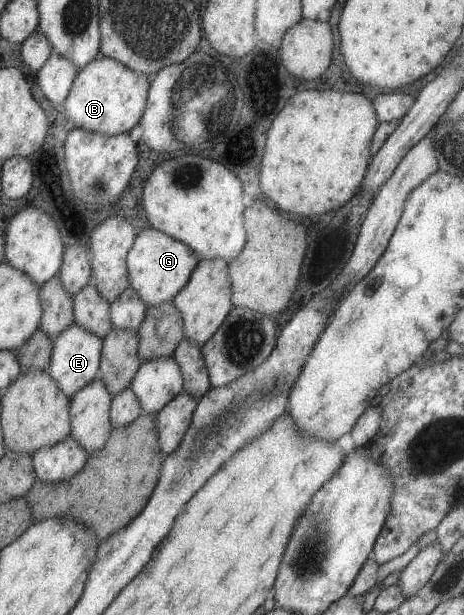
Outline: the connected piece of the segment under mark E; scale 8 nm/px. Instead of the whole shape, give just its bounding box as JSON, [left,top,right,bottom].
[48,322,103,399]

